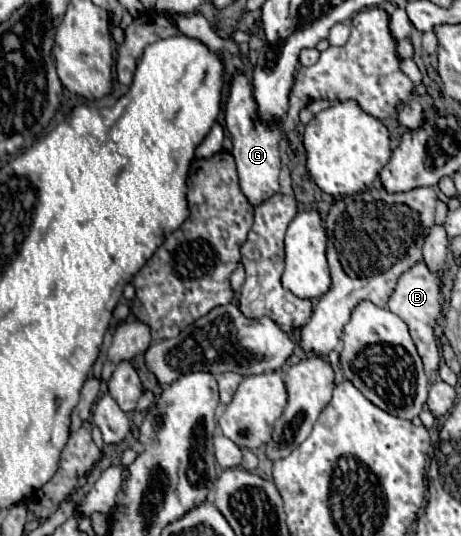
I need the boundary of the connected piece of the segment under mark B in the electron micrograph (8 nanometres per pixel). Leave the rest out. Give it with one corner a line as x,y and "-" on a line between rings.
418,262
416,266
412,266
408,272
404,272
396,284
394,294
390,296
388,308
400,316
408,330
410,336
416,344
416,350
424,362
424,370
428,376
432,376
434,372
438,372
438,362
440,362
440,348
436,344
436,336
434,336
434,326
438,324
438,320
442,318
442,310
444,310
444,298
440,294
440,272
432,274
424,262

